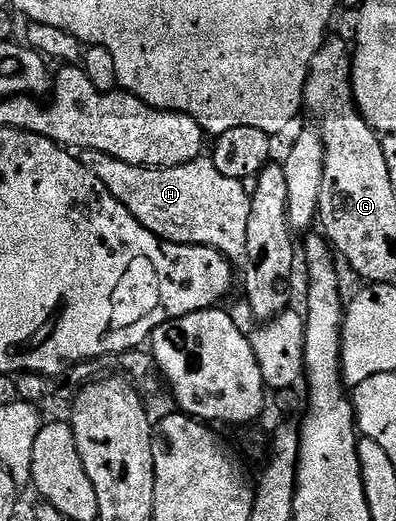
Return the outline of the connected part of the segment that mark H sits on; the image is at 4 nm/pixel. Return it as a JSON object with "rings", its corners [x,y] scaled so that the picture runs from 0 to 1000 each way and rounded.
{"rings":[[[202,290],[197,303],[361,436],[386,443],[417,466],[477,466],[492,474],[528,474],[556,482],[581,501],[624,499],[621,432],[631,432],[636,392],[629,361],[604,344],[561,340],[561,332],[540,324],[533,303],[482,305],[477,313],[447,321],[351,321],[318,309],[298,309],[298,301],[278,301],[255,290]]]}

